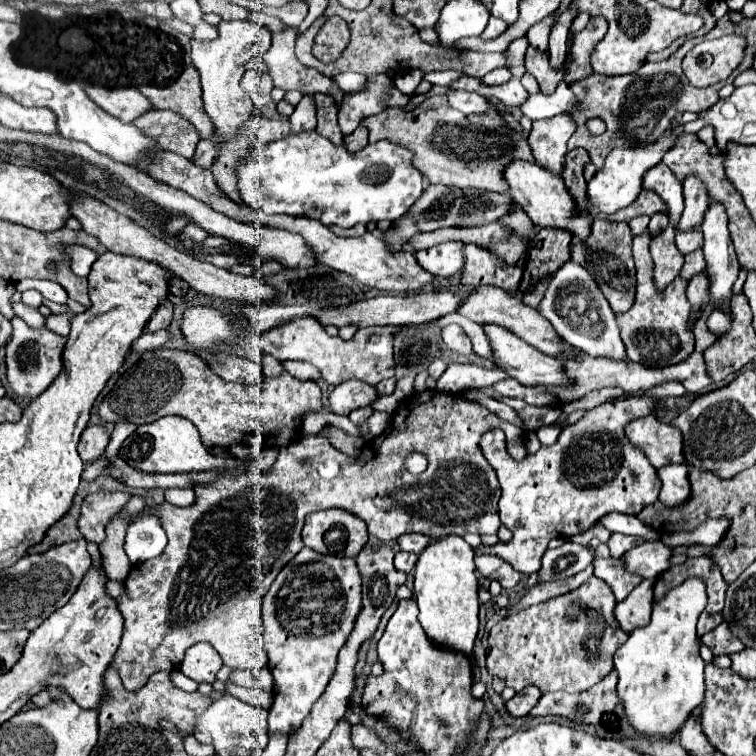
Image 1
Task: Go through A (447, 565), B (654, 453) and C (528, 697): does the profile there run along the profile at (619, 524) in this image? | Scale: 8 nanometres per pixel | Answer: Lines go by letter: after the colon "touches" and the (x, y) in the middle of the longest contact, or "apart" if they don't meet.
A: apart
B: apart
C: apart

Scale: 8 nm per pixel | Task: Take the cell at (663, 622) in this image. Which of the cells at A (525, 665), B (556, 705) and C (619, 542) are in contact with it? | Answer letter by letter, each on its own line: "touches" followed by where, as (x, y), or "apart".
A: touches (617, 649)
B: touches (617, 673)
C: apart

